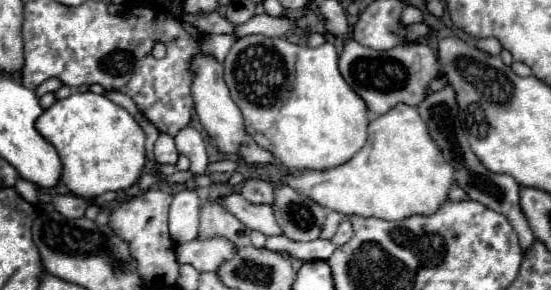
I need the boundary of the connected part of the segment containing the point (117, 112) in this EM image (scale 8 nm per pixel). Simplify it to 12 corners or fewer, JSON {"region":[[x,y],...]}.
{"region":[[94,92],[56,100],[36,130],[80,198],[126,190],[144,132]]}

